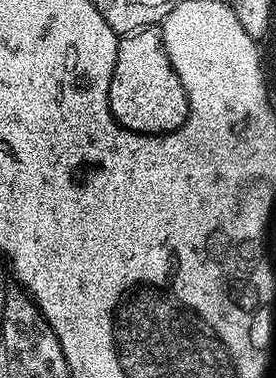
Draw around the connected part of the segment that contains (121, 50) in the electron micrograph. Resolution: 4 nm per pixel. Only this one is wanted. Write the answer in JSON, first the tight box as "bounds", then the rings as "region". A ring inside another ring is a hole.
{"bounds":[107,28,188,136],"region":[[[156,28],[139,29],[118,38],[107,105],[115,121],[134,133],[159,136],[183,125],[188,115],[187,96],[163,49],[162,34]]]}

